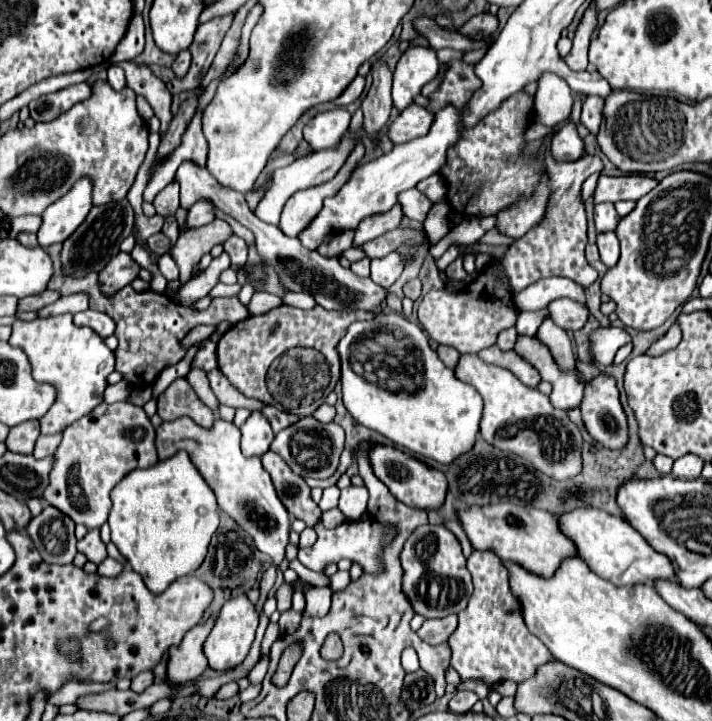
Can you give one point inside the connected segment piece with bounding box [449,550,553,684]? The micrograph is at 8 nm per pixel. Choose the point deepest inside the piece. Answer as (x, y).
(491, 642)

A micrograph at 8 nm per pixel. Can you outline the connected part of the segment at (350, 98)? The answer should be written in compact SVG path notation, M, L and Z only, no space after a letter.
M355 76L355 78L353 78L353 82L343 90L343 94L341 94L339 98L335 98L335 100L333 100L333 104L337 104L337 106L347 106L347 104L355 102L355 100L361 96L363 88L365 88L365 78Z

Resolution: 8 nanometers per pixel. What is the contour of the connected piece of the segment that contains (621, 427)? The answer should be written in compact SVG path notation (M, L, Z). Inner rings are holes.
M599 376L587 382L581 414L589 436L601 446L621 450L629 444L627 414L621 406L615 378Z

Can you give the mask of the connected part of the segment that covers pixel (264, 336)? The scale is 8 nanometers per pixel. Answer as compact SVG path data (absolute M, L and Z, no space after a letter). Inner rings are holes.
M281 304L261 316L249 316L247 320L231 326L221 336L221 340L217 344L219 370L245 396L257 398L265 404L273 404L271 394L267 392L267 386L265 386L265 374L267 374L271 360L275 360L275 356L279 356L279 352L285 352L287 348L295 348L295 344L311 344L311 348L319 348L319 352L323 352L325 360L329 360L329 364L331 364L331 390L333 390L333 386L341 378L339 352L337 352L335 344L339 344L339 340L343 338L343 332L347 332L347 328L353 322L371 320L371 318L375 318L375 314L363 312L363 310L355 310L355 312L325 310L319 304L311 310L299 310L299 308Z

